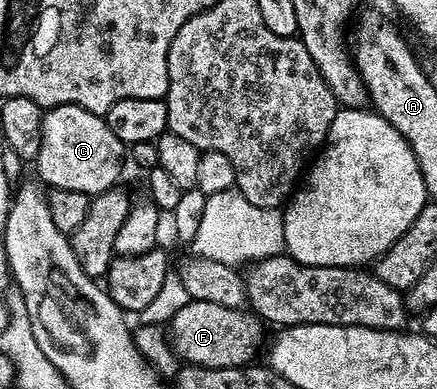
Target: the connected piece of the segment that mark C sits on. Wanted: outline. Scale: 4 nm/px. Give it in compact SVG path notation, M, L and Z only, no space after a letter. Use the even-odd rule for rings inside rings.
M77 105L52 107L44 114L43 137L37 160L37 179L40 184L56 191L76 191L94 197L120 182L119 174L123 171L123 161L125 163L125 145L117 137L117 133L109 129L104 116L89 113L89 109L81 109Z

